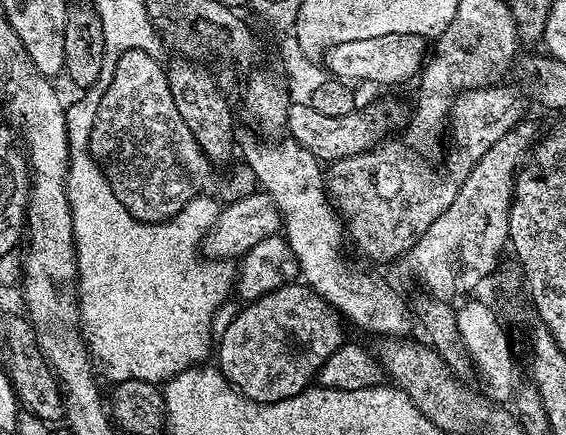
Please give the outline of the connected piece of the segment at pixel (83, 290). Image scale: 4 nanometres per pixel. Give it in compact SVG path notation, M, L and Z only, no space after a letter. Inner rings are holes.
M84 93L81 99L76 99L71 104L67 104L64 116L66 117L66 133L68 134L68 172L64 177L64 193L68 198L68 205L70 207L70 213L72 214L72 233L78 233L76 239L76 249L84 249L84 255L82 255L82 267L84 272L78 276L78 282L75 284L74 291L78 296L78 319L82 324L84 323L83 334L86 336L87 346L90 348L91 354L94 356L95 362L104 366L106 374L112 378L112 381L121 383L122 381L130 381L131 379L137 379L138 381L146 381L147 383L155 383L157 385L163 384L165 381L173 379L178 373L182 373L187 367L195 367L203 364L204 359L208 355L208 346L213 346L214 335L212 339L212 314L220 307L220 302L233 292L234 284L236 281L236 273L238 270L235 262L227 259L210 259L202 258L201 252L198 248L201 246L203 237L207 230L210 229L213 222L216 220L216 216L221 210L221 204L217 202L213 196L207 193L197 193L189 199L182 210L177 212L176 215L170 219L164 220L163 223L143 223L140 219L135 219L128 210L126 205L122 205L122 201L118 201L118 197L114 197L114 189L110 189L110 185L106 181L104 172L101 171L100 166L96 164L96 159L88 152L88 138L92 132L92 126L96 120L96 114L98 113L98 99L97 96L92 93ZM96 253L104 253L106 257L106 265L104 265L104 271L102 275L98 275L100 267L96 267L96 259L98 257Z

